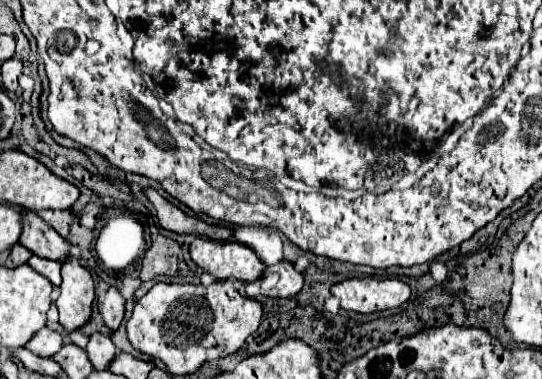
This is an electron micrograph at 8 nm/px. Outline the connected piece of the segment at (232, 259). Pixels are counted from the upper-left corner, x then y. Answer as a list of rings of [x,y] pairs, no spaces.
[[[198,236],[190,244],[190,256],[216,280],[226,280],[232,276],[244,282],[254,282],[264,272],[264,262],[250,246],[240,242],[220,242]]]

